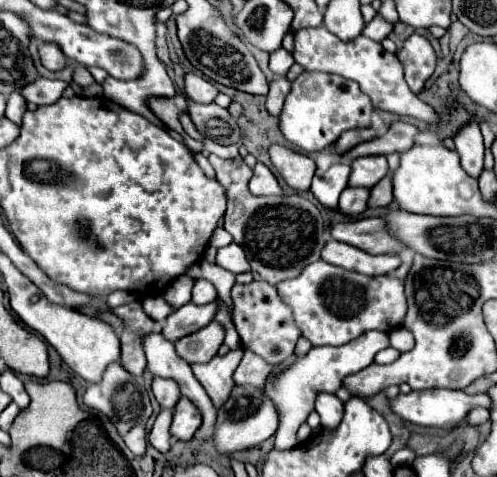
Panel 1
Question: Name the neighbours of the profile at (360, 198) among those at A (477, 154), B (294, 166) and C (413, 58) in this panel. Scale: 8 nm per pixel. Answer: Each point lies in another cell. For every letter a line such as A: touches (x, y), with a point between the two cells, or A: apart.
A: apart
B: apart
C: apart

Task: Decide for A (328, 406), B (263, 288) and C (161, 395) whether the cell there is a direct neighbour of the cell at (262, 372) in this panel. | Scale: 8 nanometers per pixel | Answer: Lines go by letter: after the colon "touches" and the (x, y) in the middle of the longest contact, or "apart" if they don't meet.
A: apart
B: touches (258, 355)
C: apart

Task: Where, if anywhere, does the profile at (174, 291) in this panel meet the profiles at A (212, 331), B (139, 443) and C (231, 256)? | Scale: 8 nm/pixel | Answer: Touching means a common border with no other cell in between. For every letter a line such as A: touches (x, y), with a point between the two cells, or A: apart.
A: apart
B: apart
C: apart

